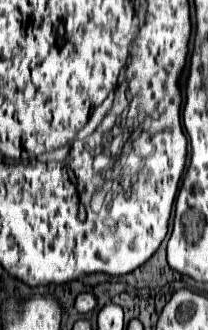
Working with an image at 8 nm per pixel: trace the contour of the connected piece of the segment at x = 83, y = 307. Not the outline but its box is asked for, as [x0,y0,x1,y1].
[76,292,96,314]

